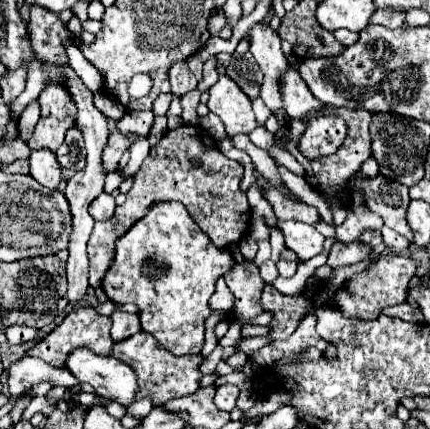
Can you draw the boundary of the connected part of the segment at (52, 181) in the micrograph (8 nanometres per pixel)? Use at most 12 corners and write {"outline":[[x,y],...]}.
{"outline":[[32,151],[30,175],[50,191],[60,185],[52,151]]}

